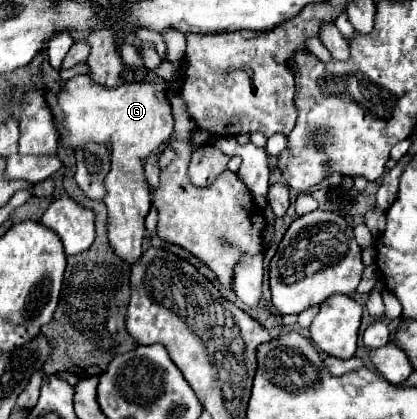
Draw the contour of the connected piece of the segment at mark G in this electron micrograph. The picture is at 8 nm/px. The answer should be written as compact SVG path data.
M90 76L70 78L60 96L44 88L44 100L52 112L62 146L70 152L84 148L88 142L106 146L110 154L110 172L106 180L106 208L108 208L108 240L114 252L128 264L134 264L142 254L144 218L150 210L150 188L144 178L142 160L150 156L172 134L172 112L160 86L144 82L126 82L120 88L108 90Z

